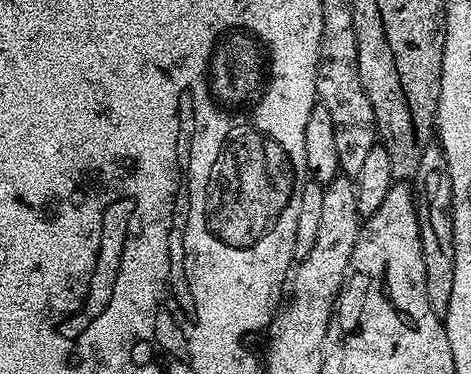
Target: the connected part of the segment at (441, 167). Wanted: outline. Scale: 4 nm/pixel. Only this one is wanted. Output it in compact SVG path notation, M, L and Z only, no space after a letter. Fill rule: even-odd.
M431 141L422 153L422 162L414 176L414 194L422 241L422 261L426 261L426 297L430 297L430 309L443 317L450 309L450 293L454 293L454 229L450 165L439 142Z

